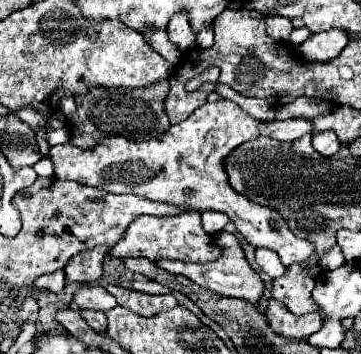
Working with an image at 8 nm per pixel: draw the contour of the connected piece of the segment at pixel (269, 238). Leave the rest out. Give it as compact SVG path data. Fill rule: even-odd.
M232 101L206 103L198 107L190 119L172 125L162 137L126 139L106 137L92 149L80 149L72 143L56 145L50 149L50 159L58 179L72 179L76 183L98 187L108 193L136 193L140 197L164 203L188 205L192 211L214 209L222 211L236 225L238 233L250 241L256 249L266 247L280 255L284 267L304 263L314 255L312 243L292 235L280 213L270 207L256 205L248 197L236 193L228 183L224 159L242 143L256 137L270 137L278 141L294 141L310 133L310 121L306 119L284 119L258 121L242 111ZM192 189L190 195L184 191Z

